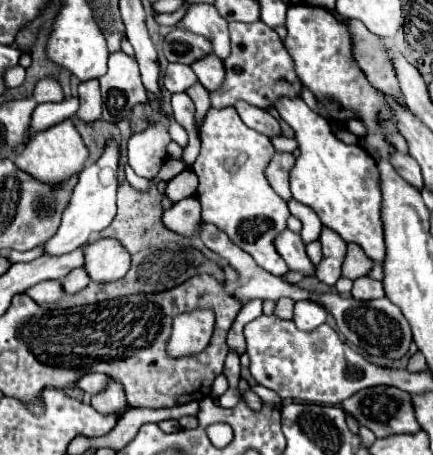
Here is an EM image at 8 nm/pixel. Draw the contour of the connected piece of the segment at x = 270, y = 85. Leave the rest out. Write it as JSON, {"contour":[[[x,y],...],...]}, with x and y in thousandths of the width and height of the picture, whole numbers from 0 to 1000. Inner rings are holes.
{"contour":[[[594,44],[584,53],[561,48],[533,48],[529,70],[538,84],[538,114],[520,132],[520,180],[506,198],[487,202],[487,237],[524,237],[538,233],[547,220],[566,220],[584,233],[617,237],[630,233],[630,224],[649,211],[691,211],[695,185],[686,180],[686,163],[677,154],[677,132],[667,127],[649,84],[640,70],[612,48]]]}

